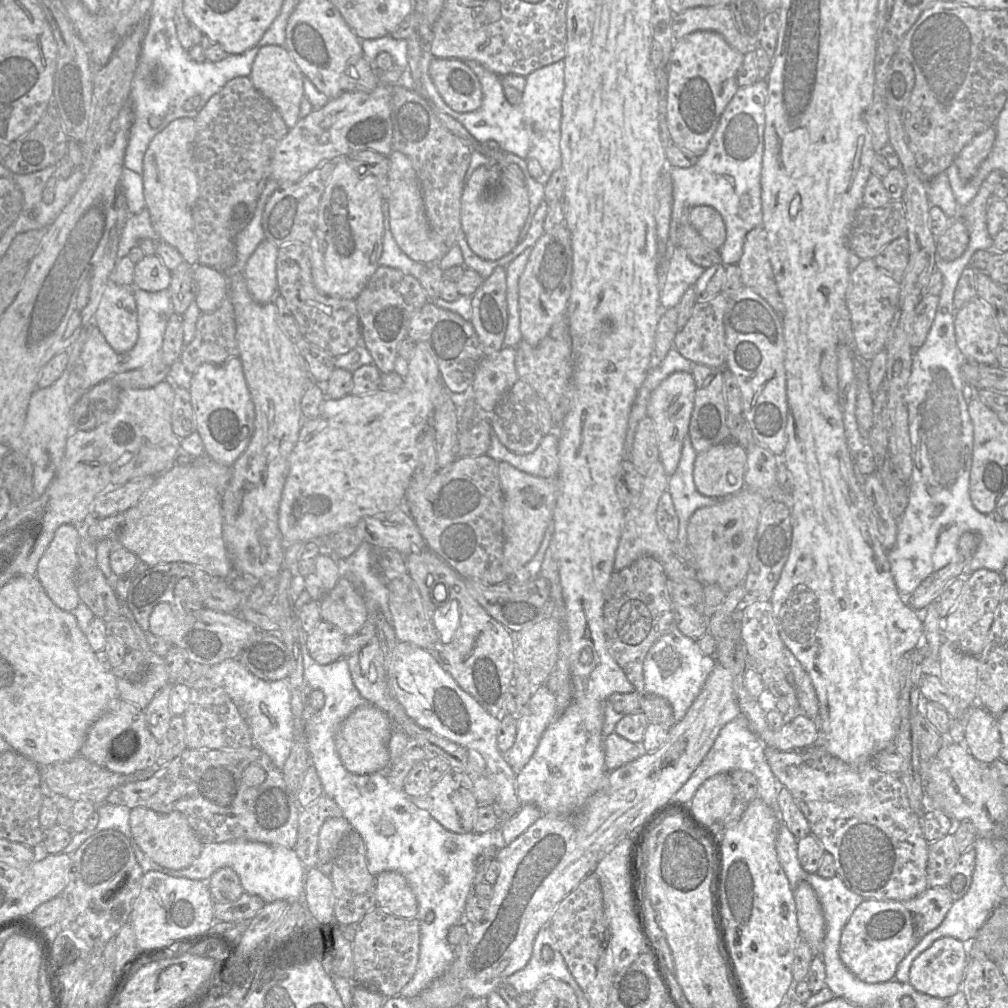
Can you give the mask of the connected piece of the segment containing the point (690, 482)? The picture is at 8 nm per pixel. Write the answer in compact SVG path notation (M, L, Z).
M686 436L677 469L668 478L667 491L671 494L679 519L677 542L680 544L688 544L687 526L692 514L699 508L714 505L721 500L721 498L703 496L697 490L693 478L697 455L690 438Z

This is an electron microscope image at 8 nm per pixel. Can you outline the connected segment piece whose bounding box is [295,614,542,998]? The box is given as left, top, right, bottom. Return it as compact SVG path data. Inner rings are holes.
M299 614L297 615L297 618L295 617L295 623L296 623L296 628L298 635L302 636L302 641L300 641L300 646L301 646L301 653L302 653L302 661L303 661L303 668L304 668L304 680L305 682L312 688L312 689L318 689L321 690L324 694L324 706L319 710L319 711L311 711L309 707L304 708L304 726L305 726L305 735L306 735L306 742L307 742L307 748L309 751L310 755L310 765L314 766L316 769L316 772L318 774L318 777L320 779L322 788L323 788L323 794L331 798L337 805L341 808L343 812L343 817L346 818L346 820L349 822L351 829L355 830L360 834L362 837L364 843L365 843L365 848L366 848L366 859L367 859L367 868L368 871L373 875L377 876L378 874L384 872L384 871L396 871L400 874L402 874L405 879L407 880L409 886L411 887L413 893L415 894L415 897L418 902L418 913L416 918L419 920L420 923L420 952L419 952L419 960L416 968L416 972L413 975L412 979L408 982L408 984L402 988L400 991L399 995L405 998L413 998L425 991L427 988L430 987L430 985L439 977L444 975L446 971L449 969L451 966L453 960L455 959L453 949L451 945L447 941L447 934L450 930L450 928L457 924L460 923L462 920L464 920L464 911L465 911L465 905L466 905L466 900L467 897L471 894L471 883L474 878L474 873L475 873L475 860L476 858L487 848L489 847L495 847L496 849L501 849L505 847L506 845L510 844L514 839L516 839L519 835L521 835L523 832L525 832L528 827L533 824L537 819L539 819L542 815L542 812L539 810L538 807L536 807L533 804L524 804L522 805L519 810L514 814L514 815L500 815L500 826L496 827L492 831L485 832L485 833L474 833L474 832L469 832L469 833L453 833L451 831L446 830L441 824L439 824L426 810L420 809L417 807L413 802L412 799L403 791L401 788L396 788L394 787L387 779L386 772L375 772L375 773L370 773L370 774L363 774L363 775L357 775L349 772L348 770L345 769L343 764L341 763L339 756L336 752L336 747L335 747L335 735L337 732L338 727L340 724L343 722L343 720L357 707L360 705L366 703L366 701L361 697L360 693L356 689L351 675L349 671L349 666L347 662L347 658L342 657L338 660L336 660L333 663L327 664L327 665L320 665L318 664L309 654L308 648L307 648L307 636L309 633L306 633L304 629L302 628L300 619L299 619ZM369 782L372 782L375 785L375 789L372 792L369 792L367 790L367 784ZM381 819L387 819L390 821L394 827L395 827L395 833L391 836L383 836L381 835L377 830L376 830L376 824L381 820ZM429 911L433 911L435 914L434 920L430 923L427 923L425 921L425 916Z

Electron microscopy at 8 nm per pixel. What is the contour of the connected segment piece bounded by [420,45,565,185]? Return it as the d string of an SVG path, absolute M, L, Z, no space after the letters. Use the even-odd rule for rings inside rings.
M423 45L420 59L421 93L433 109L439 109L455 118L479 143L495 140L504 152L512 153L523 159L536 159L543 169L543 174L538 179L543 185L555 170L561 168L560 137L564 92L564 59L539 68L525 77L526 85L521 95L522 102L518 106L513 106L507 101L500 76L489 71L475 60L465 60L464 63L472 69L480 81L483 99L477 110L460 113L447 105L431 80L429 67L433 58L428 48Z

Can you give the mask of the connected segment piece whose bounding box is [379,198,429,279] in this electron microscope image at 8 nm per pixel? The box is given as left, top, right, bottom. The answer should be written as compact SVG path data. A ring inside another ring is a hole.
M382 198L382 212L384 223L383 250L379 259L380 266L392 267L419 279L429 264L410 259L396 243L389 218L389 199ZM386 200L386 201L384 201Z

